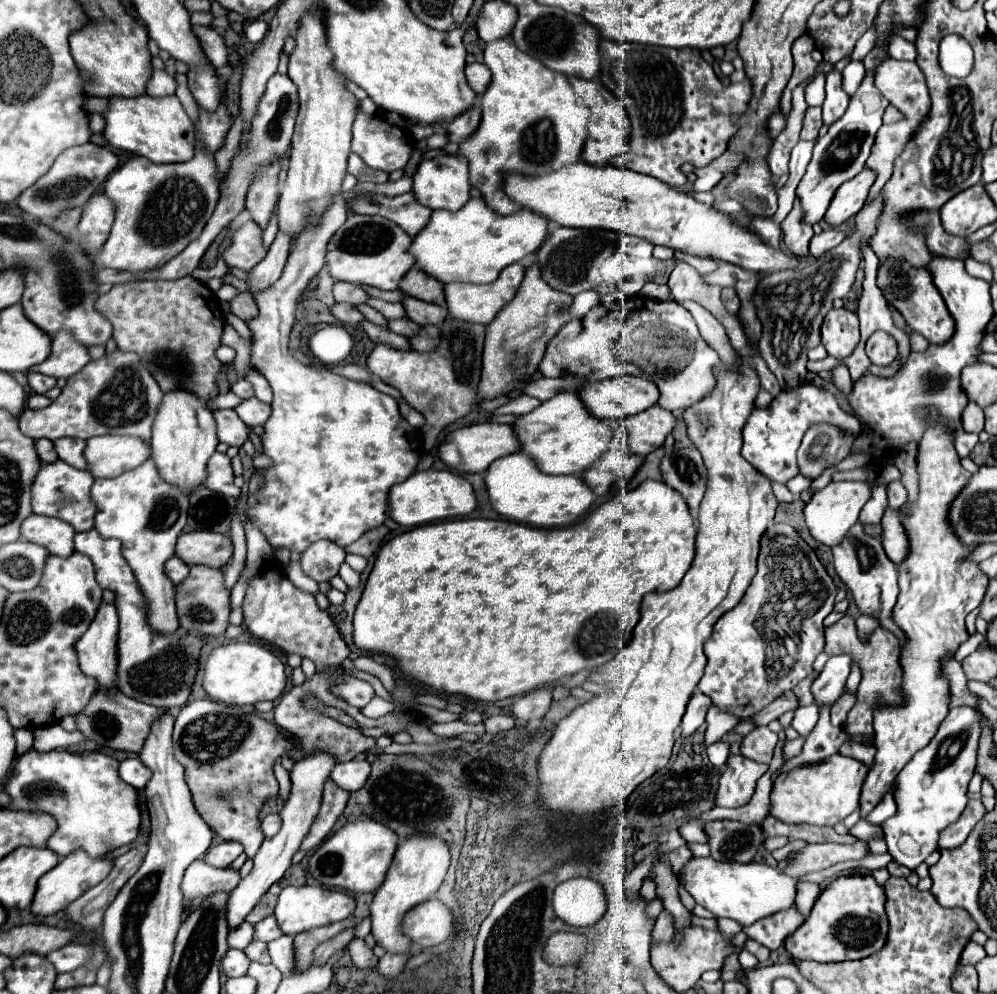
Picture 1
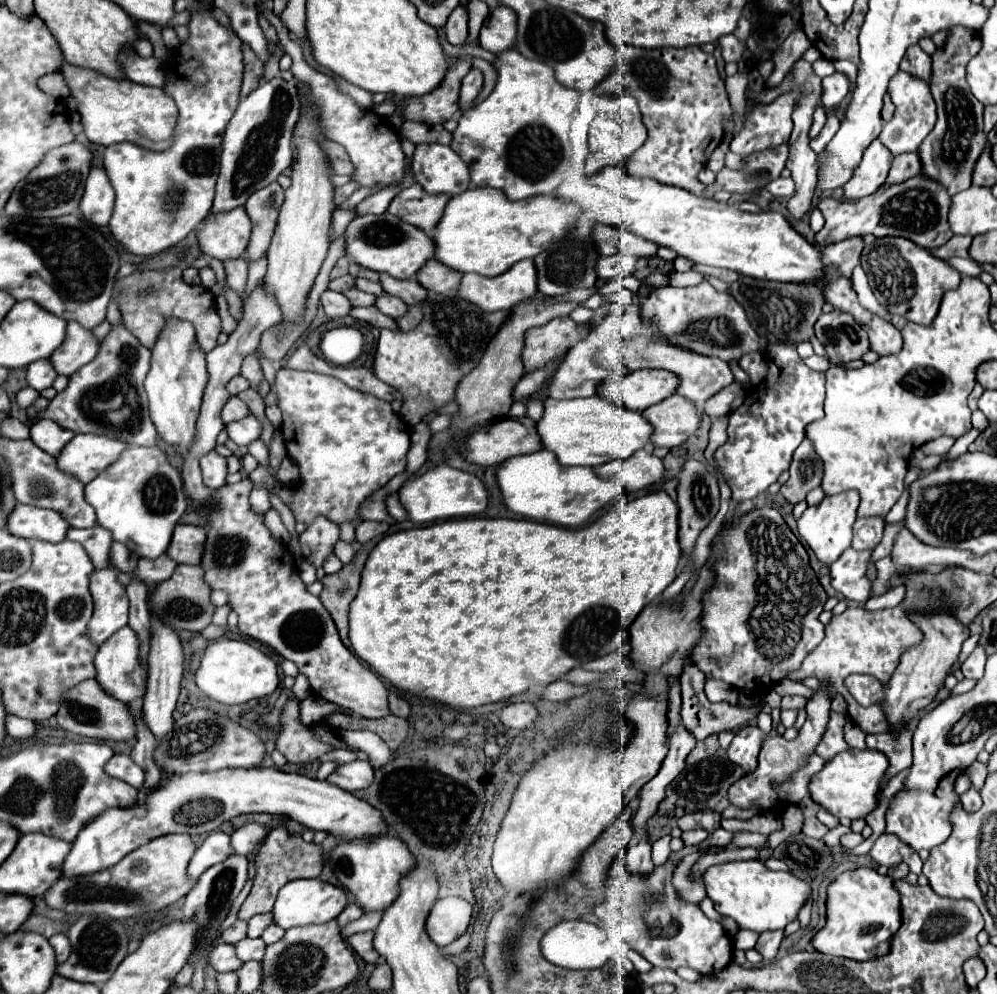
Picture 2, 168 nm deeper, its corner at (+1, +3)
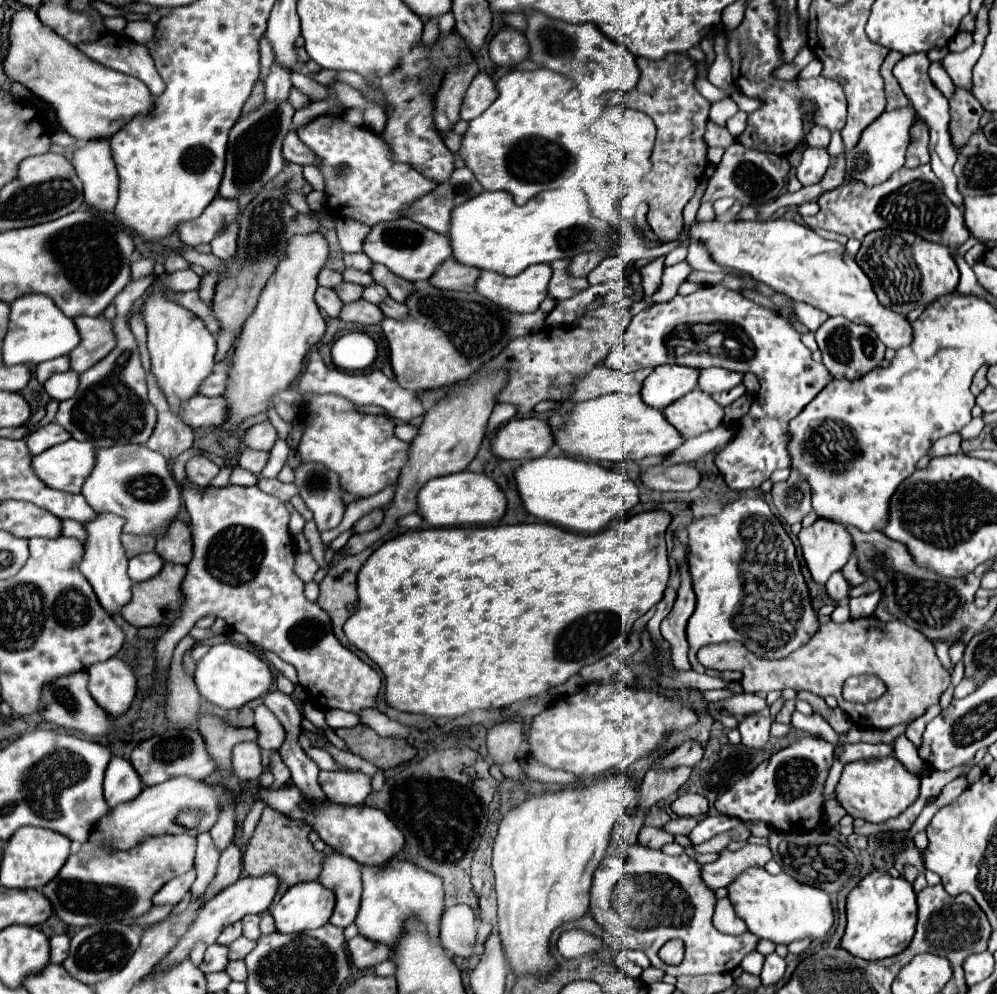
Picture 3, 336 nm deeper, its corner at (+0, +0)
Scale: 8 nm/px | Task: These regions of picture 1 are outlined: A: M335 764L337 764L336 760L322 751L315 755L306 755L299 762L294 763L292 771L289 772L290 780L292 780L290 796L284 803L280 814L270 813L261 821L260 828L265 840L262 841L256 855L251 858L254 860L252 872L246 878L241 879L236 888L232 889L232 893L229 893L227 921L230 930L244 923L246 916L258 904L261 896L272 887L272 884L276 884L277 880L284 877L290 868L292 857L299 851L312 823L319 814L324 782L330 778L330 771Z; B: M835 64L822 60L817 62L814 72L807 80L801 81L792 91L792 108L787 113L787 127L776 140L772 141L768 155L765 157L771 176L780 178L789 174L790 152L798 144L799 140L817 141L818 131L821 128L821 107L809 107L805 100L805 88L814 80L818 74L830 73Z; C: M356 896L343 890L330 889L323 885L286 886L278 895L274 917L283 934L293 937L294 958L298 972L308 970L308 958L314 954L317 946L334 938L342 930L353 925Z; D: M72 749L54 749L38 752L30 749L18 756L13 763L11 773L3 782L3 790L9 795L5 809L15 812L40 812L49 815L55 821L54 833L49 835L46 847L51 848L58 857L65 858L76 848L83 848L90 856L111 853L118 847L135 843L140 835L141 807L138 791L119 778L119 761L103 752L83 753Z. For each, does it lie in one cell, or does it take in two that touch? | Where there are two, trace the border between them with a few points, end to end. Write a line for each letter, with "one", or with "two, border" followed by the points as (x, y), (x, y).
A: two, border (279, 814), (279, 830), (273, 836), (265, 838)
B: two, border (809, 107), (803, 115), (799, 133), (801, 138)
C: two, border (353, 917), (349, 916), (343, 920), (312, 927), (295, 933), (292, 936)
D: one

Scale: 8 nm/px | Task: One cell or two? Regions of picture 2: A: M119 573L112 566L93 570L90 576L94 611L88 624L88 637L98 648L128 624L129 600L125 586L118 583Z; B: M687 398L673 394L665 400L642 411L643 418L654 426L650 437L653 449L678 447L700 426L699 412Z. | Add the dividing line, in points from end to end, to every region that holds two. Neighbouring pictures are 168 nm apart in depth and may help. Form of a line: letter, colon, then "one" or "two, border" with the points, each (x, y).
A: one
B: one

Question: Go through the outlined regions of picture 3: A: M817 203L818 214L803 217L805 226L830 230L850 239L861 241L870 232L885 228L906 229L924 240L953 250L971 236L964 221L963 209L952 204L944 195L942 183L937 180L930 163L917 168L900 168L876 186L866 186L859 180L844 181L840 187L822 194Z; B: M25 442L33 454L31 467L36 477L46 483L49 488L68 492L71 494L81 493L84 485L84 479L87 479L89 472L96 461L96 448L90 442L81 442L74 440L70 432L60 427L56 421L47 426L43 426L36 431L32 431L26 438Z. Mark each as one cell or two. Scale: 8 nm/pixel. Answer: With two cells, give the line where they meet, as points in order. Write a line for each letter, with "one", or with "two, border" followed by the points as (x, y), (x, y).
A: one
B: two, border (71, 438), (69, 437), (62, 443), (52, 445), (33, 456)

